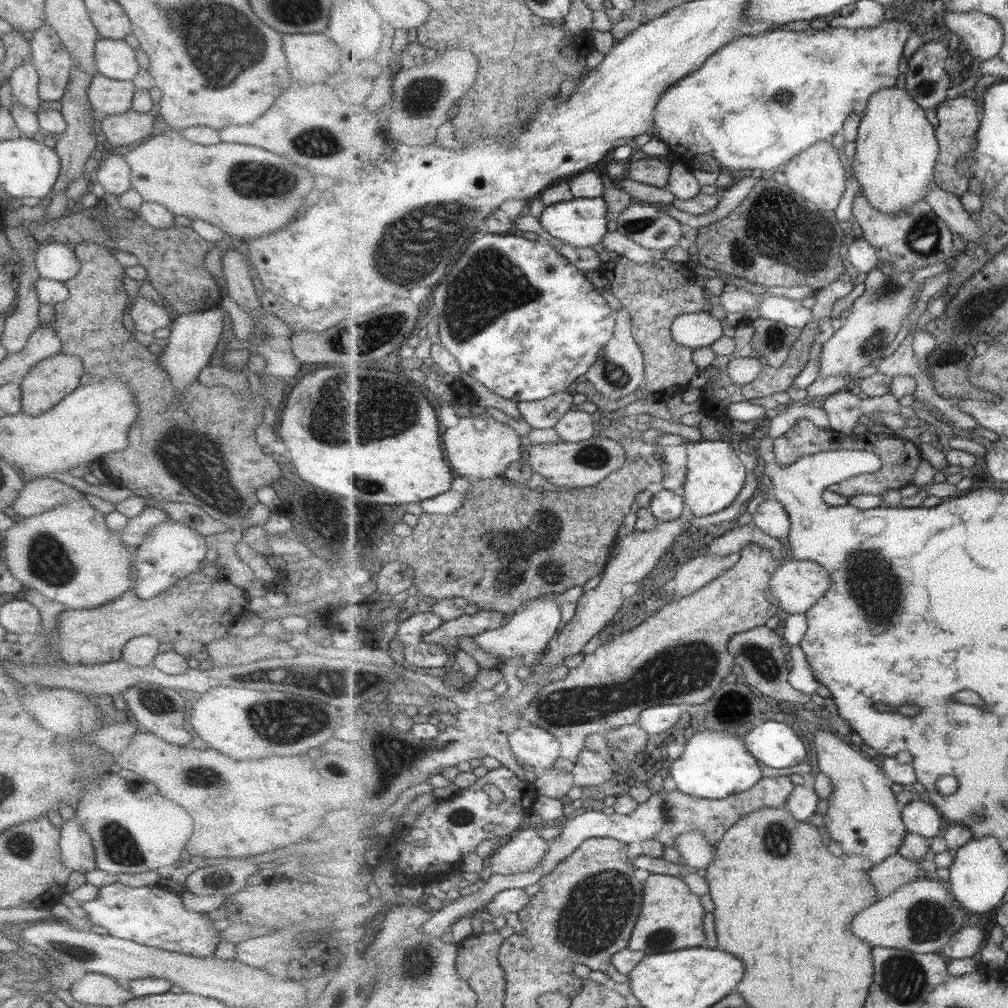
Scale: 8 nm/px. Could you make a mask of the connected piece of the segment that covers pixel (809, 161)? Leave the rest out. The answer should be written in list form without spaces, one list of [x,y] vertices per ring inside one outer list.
[[[825,141],[812,146],[812,149],[806,150],[792,160],[790,170],[786,172],[788,182],[784,182],[784,184],[790,184],[798,194],[803,194],[822,210],[835,211],[848,190],[849,178],[846,174],[848,172],[842,162],[840,150],[832,144],[832,141]]]

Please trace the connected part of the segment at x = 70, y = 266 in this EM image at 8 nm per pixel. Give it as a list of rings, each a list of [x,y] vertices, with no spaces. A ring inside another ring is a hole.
[[[58,241],[41,242],[36,249],[36,268],[40,277],[65,283],[81,269],[75,249]]]

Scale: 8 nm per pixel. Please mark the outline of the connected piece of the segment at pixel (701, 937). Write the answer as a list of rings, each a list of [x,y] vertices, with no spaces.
[[[652,874],[644,884],[646,891],[644,914],[640,918],[629,946],[648,955],[664,954],[696,946],[704,946],[708,940],[706,908],[701,896],[694,894],[684,878],[666,874]]]

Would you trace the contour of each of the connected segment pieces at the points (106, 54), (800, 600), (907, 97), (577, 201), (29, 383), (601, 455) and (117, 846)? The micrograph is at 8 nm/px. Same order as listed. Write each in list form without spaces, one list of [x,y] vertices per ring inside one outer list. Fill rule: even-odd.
[[[100,37],[94,44],[94,61],[98,73],[113,80],[132,81],[140,70],[136,52],[125,39]]]
[[[792,559],[784,562],[783,566],[778,570],[777,574],[773,577],[772,591],[780,600],[782,607],[790,614],[807,614],[814,606],[820,602],[820,599],[824,597],[834,586],[834,582],[831,573],[822,564],[815,562],[814,560],[801,560]]]
[[[892,88],[882,90],[872,99],[866,117],[863,118],[859,140],[857,141],[857,153],[853,160],[853,168],[857,179],[861,184],[860,193],[882,213],[899,214],[912,209],[932,190],[932,182],[936,179],[936,166],[941,156],[941,143],[937,135],[936,126],[928,120],[928,112],[911,96],[908,88]]]
[[[609,197],[598,198],[574,198],[546,208],[541,217],[543,226],[546,227],[556,238],[564,240],[570,246],[588,248],[603,242],[608,234],[610,224],[610,210],[608,210]]]
[[[62,353],[50,356],[42,360],[39,364],[34,365],[30,373],[26,375],[21,382],[21,412],[27,415],[41,415],[50,410],[56,403],[59,403],[66,395],[74,392],[82,382],[85,368],[82,360],[73,355]]]
[[[597,436],[594,439],[578,443],[542,443],[531,445],[529,464],[536,473],[542,473],[556,486],[586,488],[598,486],[608,476],[624,467],[628,462],[628,454],[624,446],[608,437]]]
[[[118,773],[108,774],[108,779],[100,781],[98,787],[88,791],[75,806],[78,806],[76,808],[78,824],[89,835],[95,848],[97,868],[115,875],[157,870],[162,866],[170,866],[180,861],[182,850],[196,833],[192,817],[180,804],[170,802],[160,794],[148,794],[139,783],[130,782]]]

